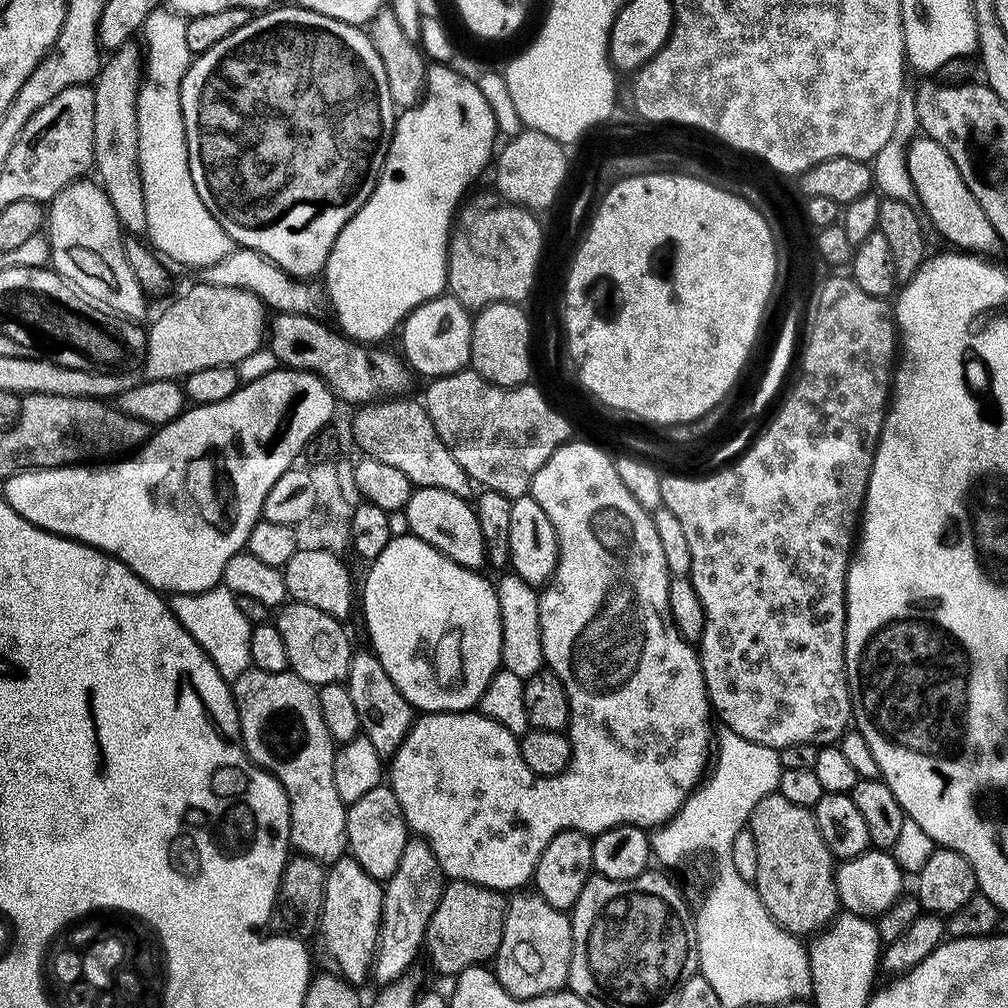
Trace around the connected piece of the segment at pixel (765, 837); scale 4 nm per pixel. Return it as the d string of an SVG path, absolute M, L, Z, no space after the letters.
M773 794L754 806L747 827L752 829L758 846L758 874L754 883L768 913L797 938L823 932L841 907L836 893L838 864L826 842L822 842L815 815Z

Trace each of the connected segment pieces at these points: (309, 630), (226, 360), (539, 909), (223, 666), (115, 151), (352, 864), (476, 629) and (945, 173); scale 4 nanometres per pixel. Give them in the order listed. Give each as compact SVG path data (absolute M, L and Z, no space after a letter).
M293 599L275 609L274 616L274 625L286 648L288 668L295 676L313 686L347 681L354 644L348 641L348 632L341 620L330 618L330 614L307 602Z
M196 282L146 328L143 379L176 380L206 366L240 366L266 340L266 307L246 289Z
M524 894L513 895L506 904L508 913L502 942L494 957L494 975L511 996L529 1000L559 992L567 985L572 957L572 922L567 911L550 906L539 894L520 895Z
M217 586L198 593L175 593L170 600L172 612L182 622L183 628L202 645L204 652L214 662L224 680L229 682L238 679L245 669L251 667L252 664L251 632L253 627L251 622L248 622L239 604L241 603L237 600L237 597L228 588L223 586Z
M129 42L115 49L101 65L93 83L94 154L93 165L99 181L118 214L121 227L129 235L142 236L148 231L146 222L145 190L138 154L137 94L142 79L142 52Z
M350 854L327 865L324 874L324 905L320 911L318 937L324 943L324 952L336 963L335 971L349 984L360 986L364 979L369 979L376 959L376 946L380 942L380 919L384 905L384 889L381 881L376 880Z
M411 534L397 536L388 543L386 550L378 554L378 558L367 565L368 573L364 576L362 584L362 604L364 600L364 624L368 627L368 640L371 651L376 653L378 662L382 662L386 674L390 674L394 686L402 690L402 698L410 702L421 713L426 712L466 712L475 709L480 699L486 694L491 680L502 668L500 655L502 654L502 618L498 606L498 594L495 583L478 573L472 572L471 567L463 568L455 564L449 556L443 556L434 546L422 542L417 536Z
M923 134L917 135L907 148L905 162L909 170L910 182L913 183L915 203L918 205L919 211L926 217L931 231L933 228L942 239L949 240L952 243L949 245L953 249L963 250L968 254L992 254L988 252L1001 251L1000 235L994 230L990 218L986 218L986 210L982 210L982 206L976 201L974 194L970 194L970 186L966 186L960 168L954 166L954 158L950 158L950 154L938 142L932 141L930 137Z

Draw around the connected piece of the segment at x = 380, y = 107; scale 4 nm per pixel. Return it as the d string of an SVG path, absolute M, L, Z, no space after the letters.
M273 6L253 15L242 30L234 30L230 38L222 38L218 46L210 46L210 50L199 53L193 59L180 83L180 105L194 190L198 190L198 198L202 198L206 210L214 214L218 226L226 230L233 245L260 253L295 278L319 277L338 234L370 198L386 162L398 119L398 109L390 98L390 86L386 82L386 66L382 66L382 58L371 35L363 27L338 22L338 18L326 18L326 14L318 14L314 10Z

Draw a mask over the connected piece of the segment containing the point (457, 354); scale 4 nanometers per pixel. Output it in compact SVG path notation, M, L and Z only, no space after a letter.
M441 294L414 309L404 320L400 330L402 334L402 351L405 363L417 374L428 376L433 380L439 376L456 373L465 369L471 361L471 336L473 319L469 309L464 308L457 299L450 294Z

